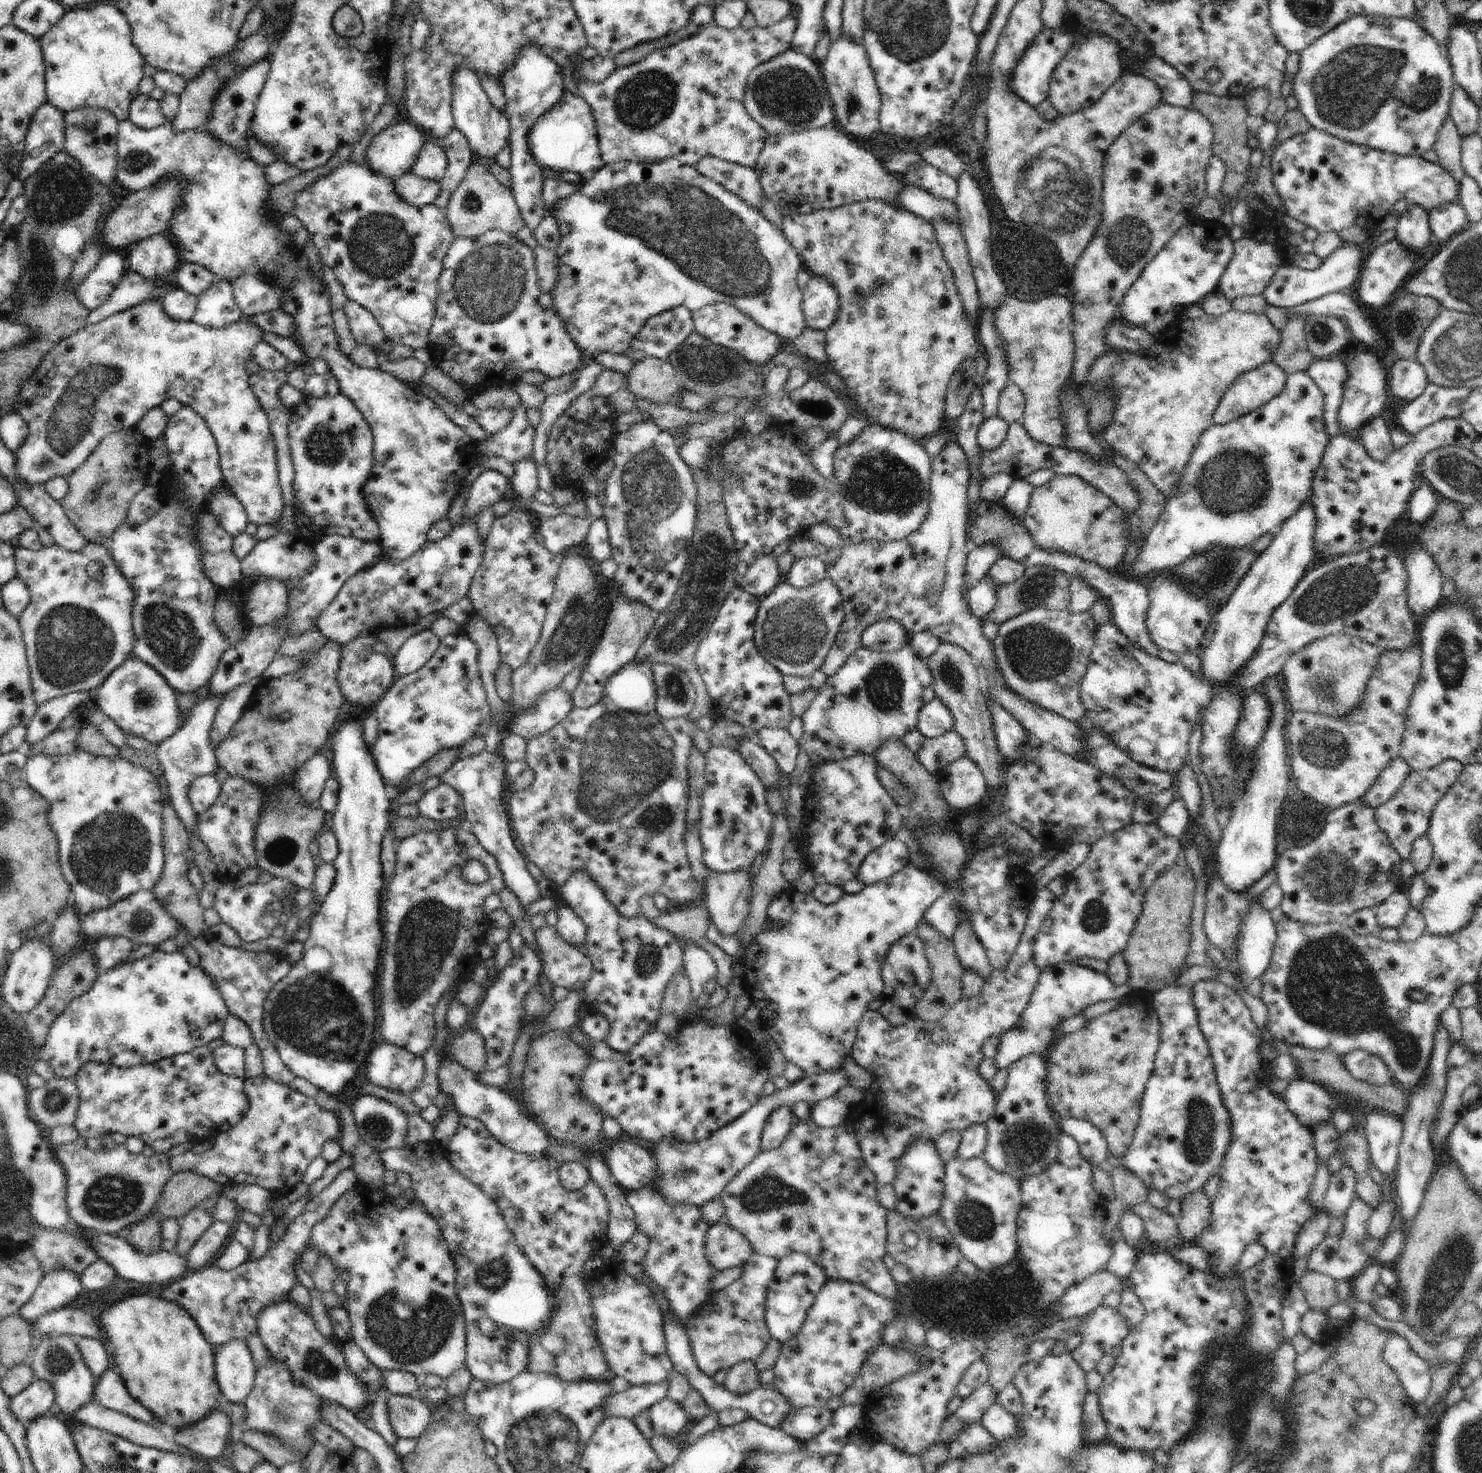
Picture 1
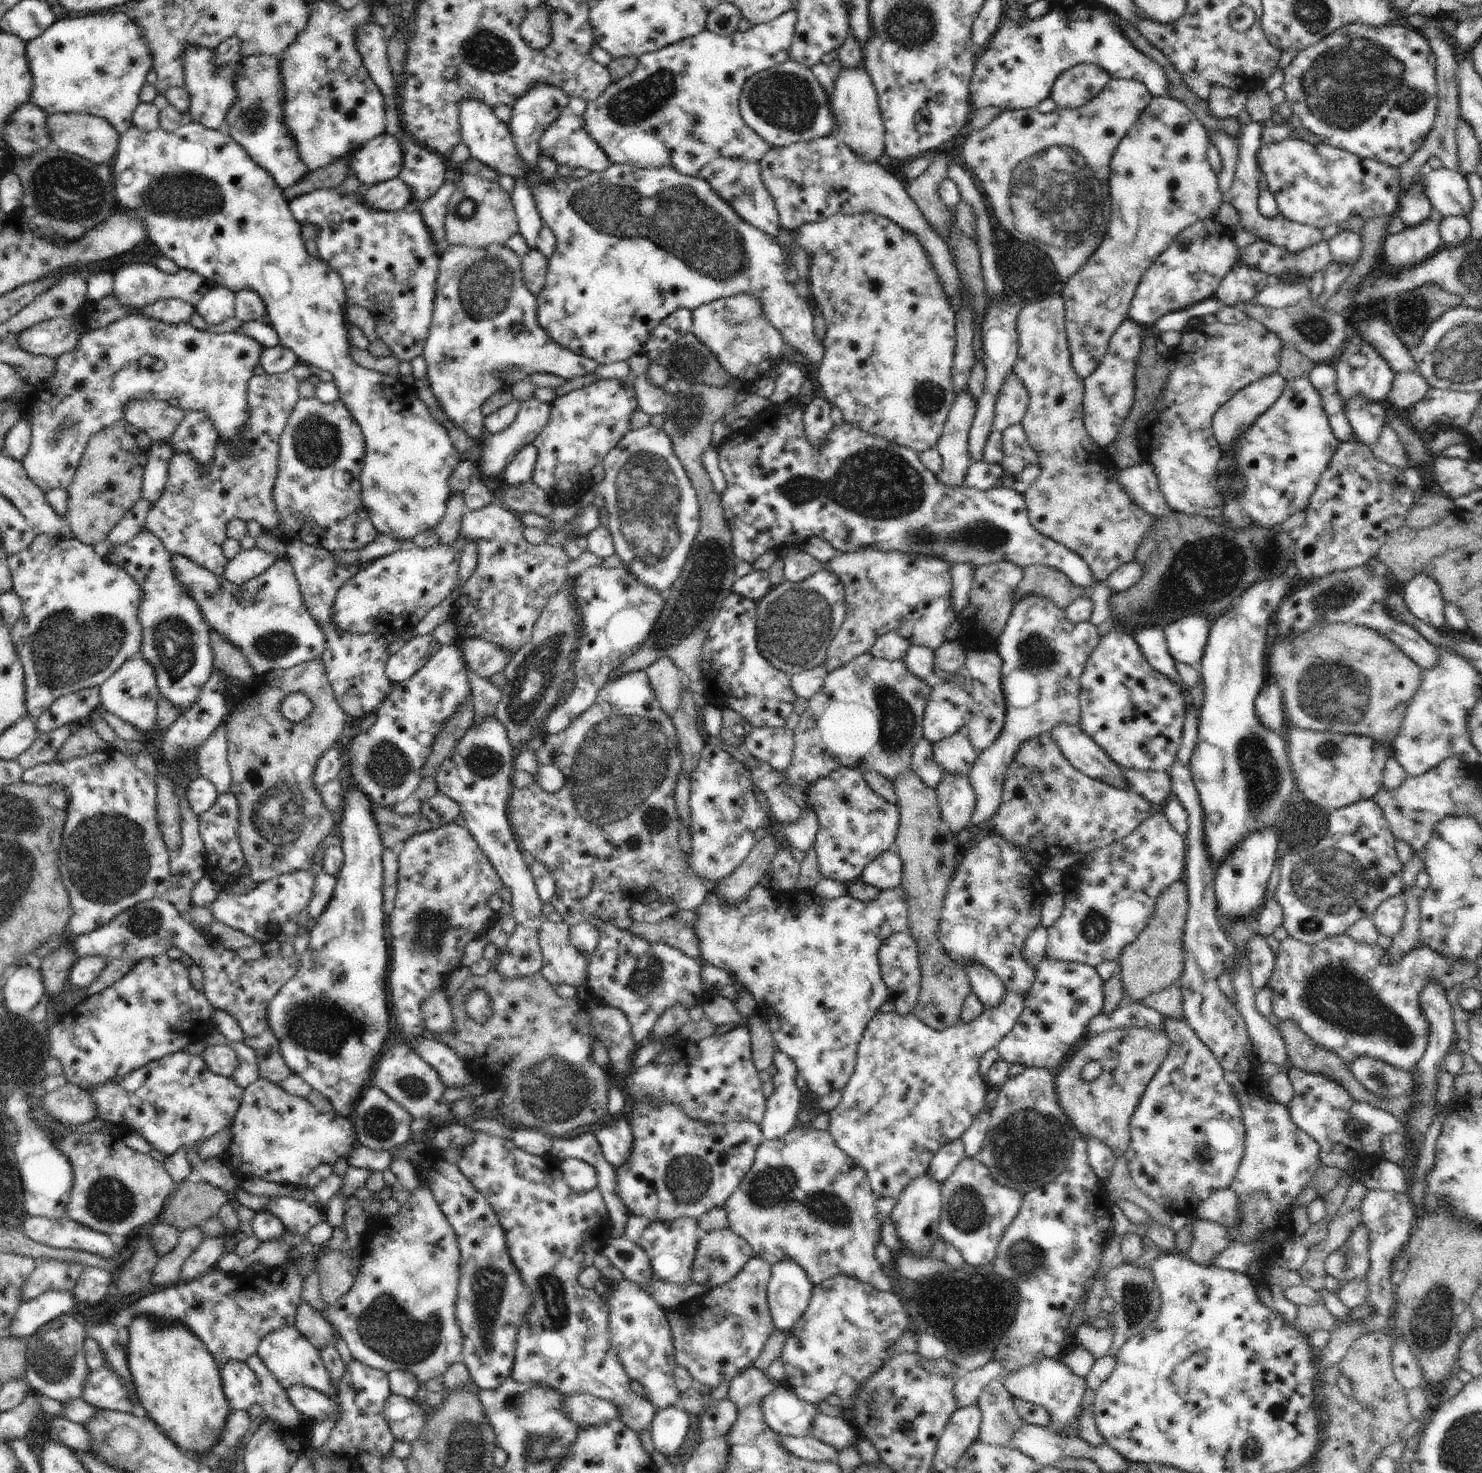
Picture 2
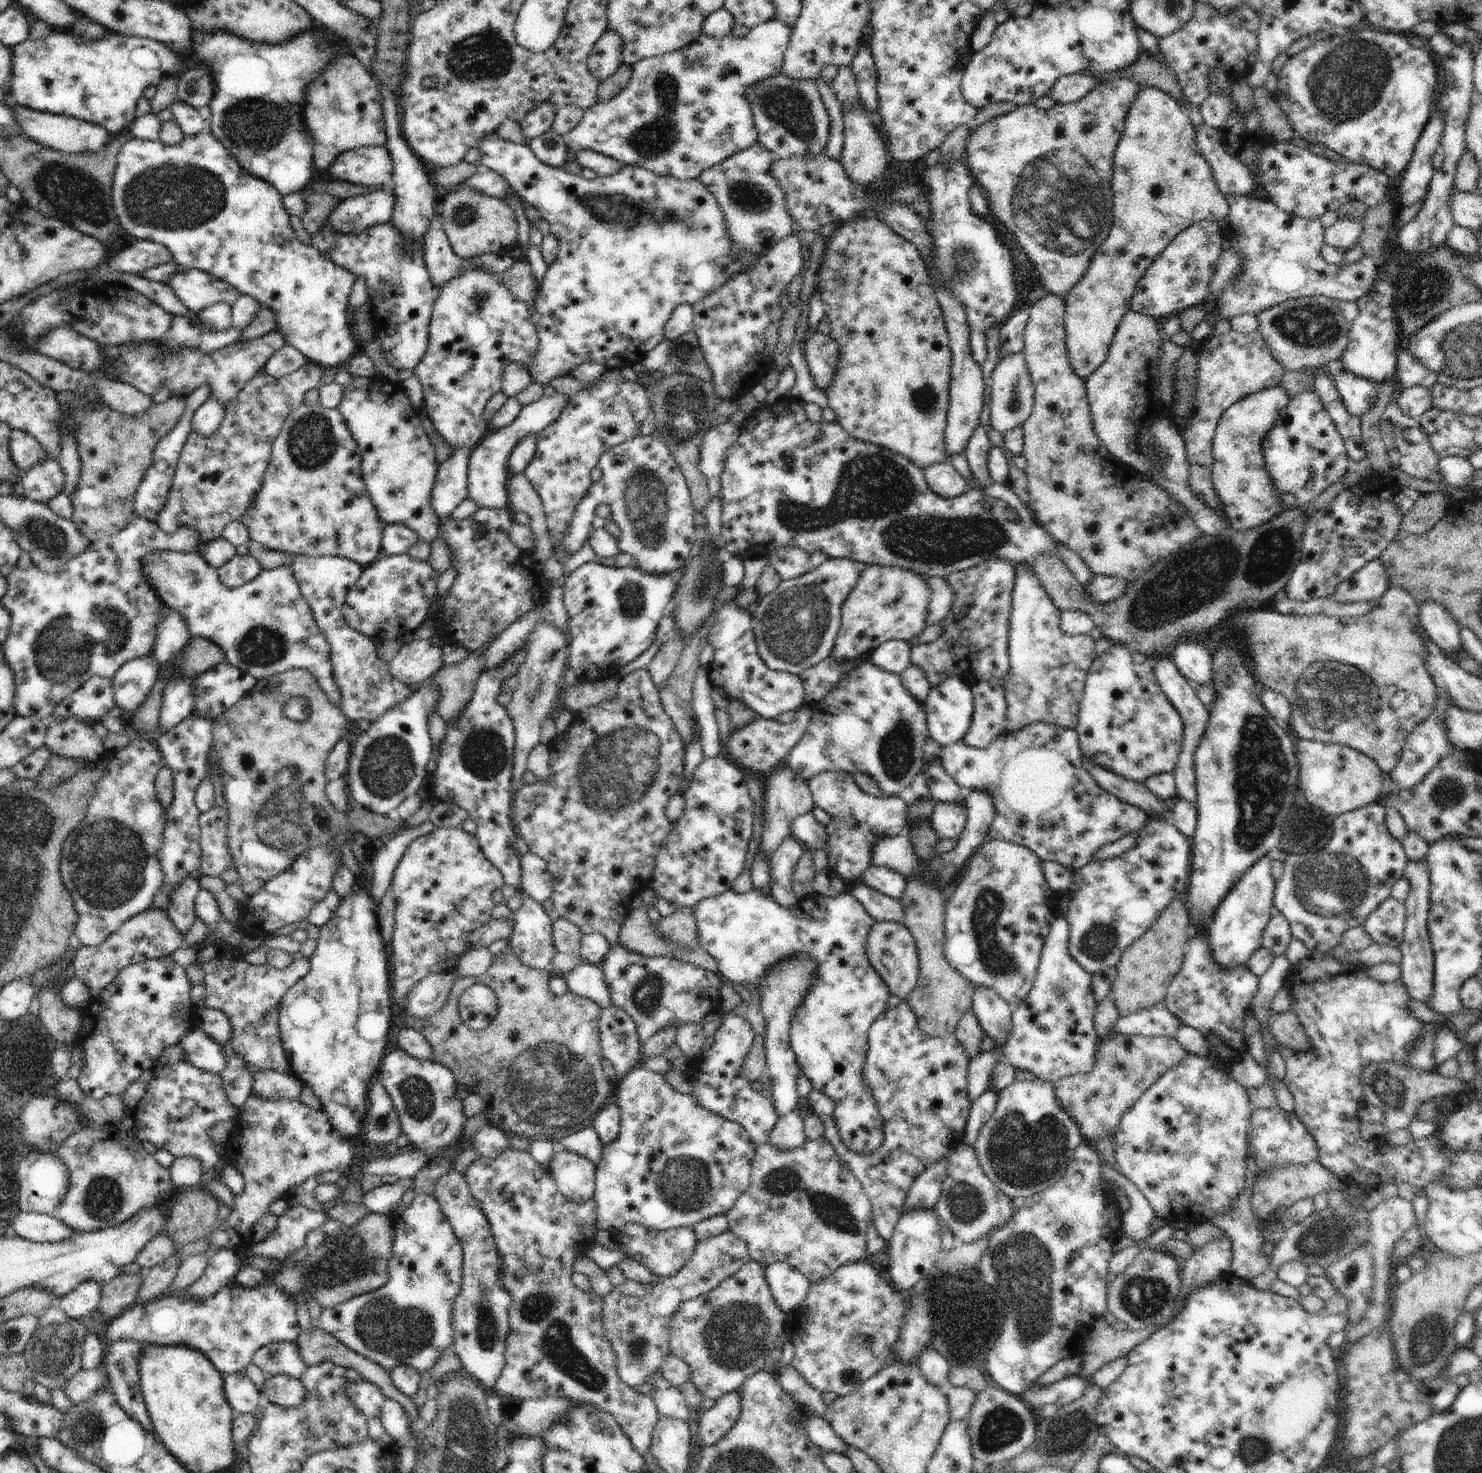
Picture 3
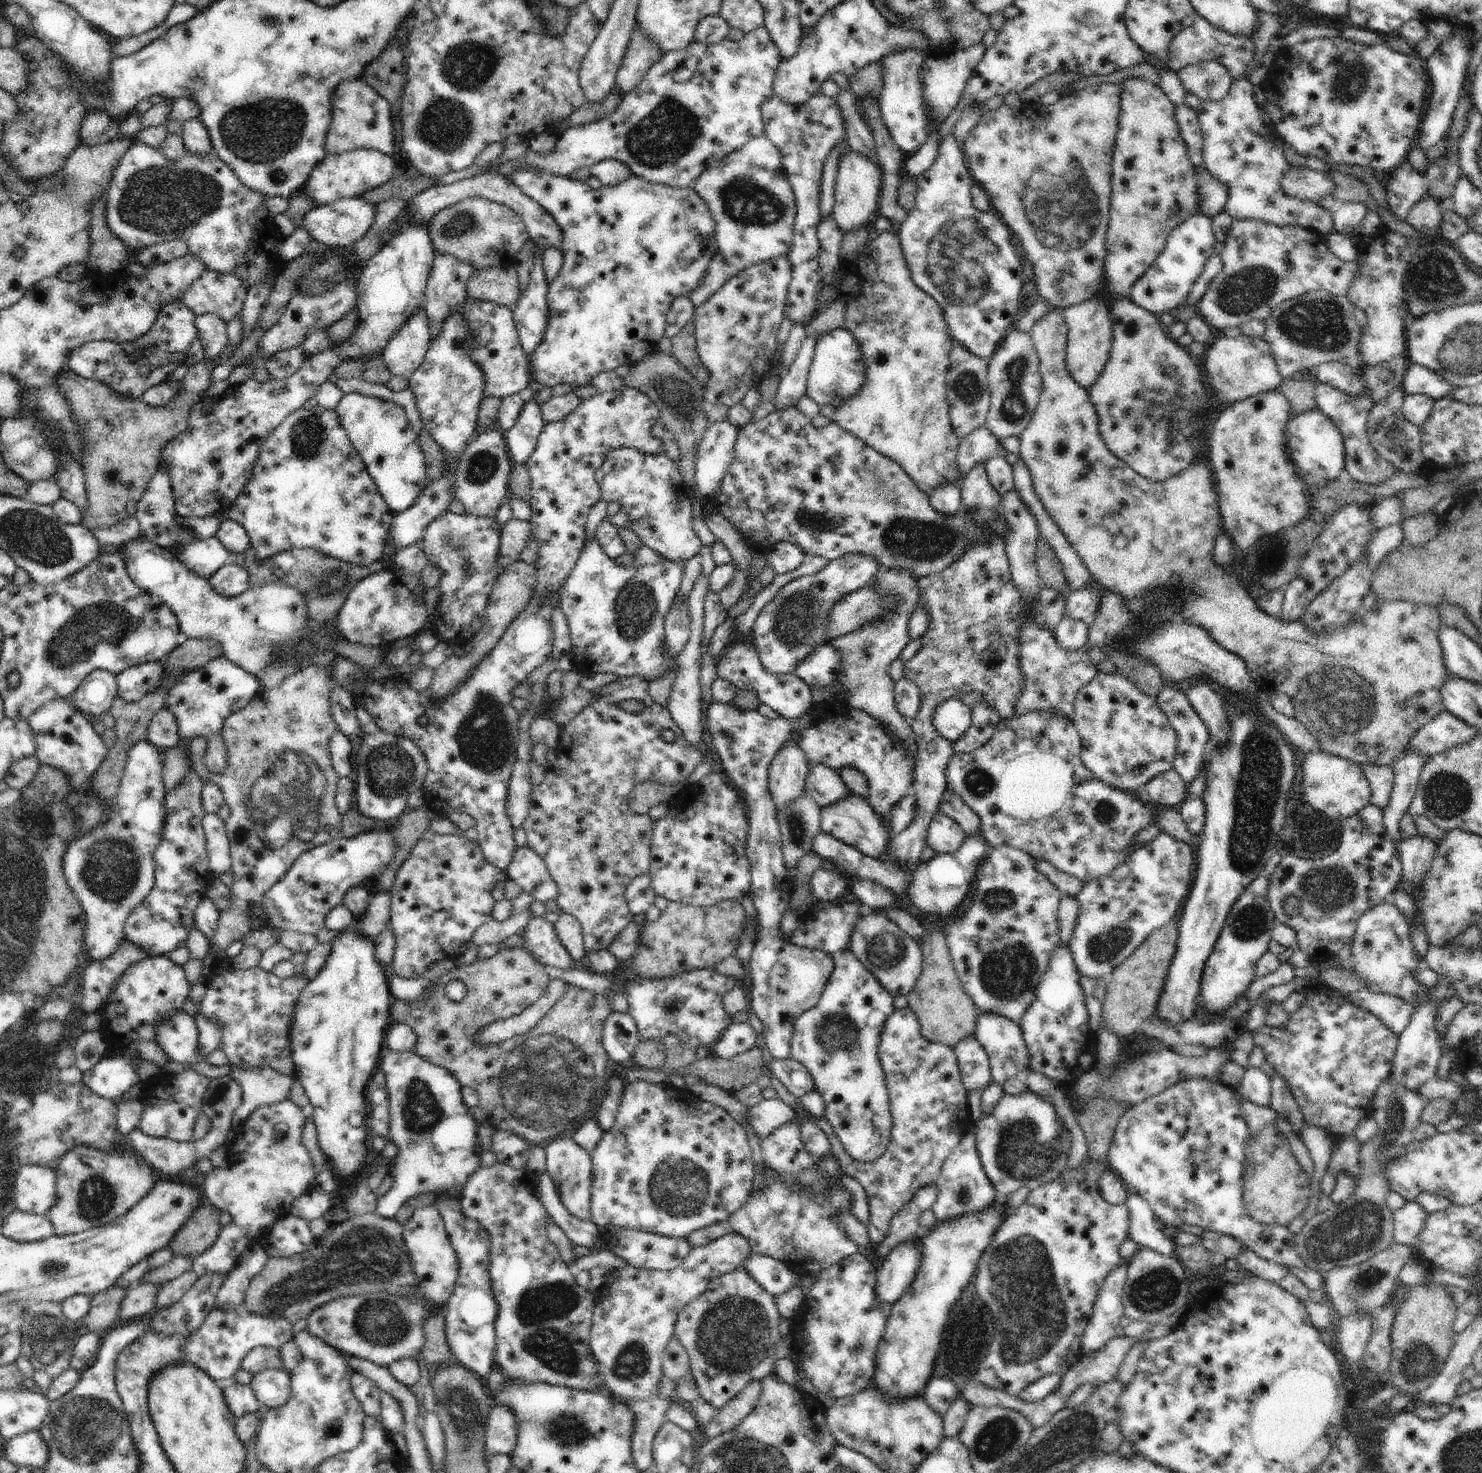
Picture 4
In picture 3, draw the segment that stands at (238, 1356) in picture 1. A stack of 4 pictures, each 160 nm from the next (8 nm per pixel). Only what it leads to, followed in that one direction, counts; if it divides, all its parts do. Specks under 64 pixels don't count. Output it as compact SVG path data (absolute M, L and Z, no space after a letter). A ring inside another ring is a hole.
M244 1371L228 1374L223 1380L227 1402L235 1415L254 1414L256 1408L264 1403L260 1391Z

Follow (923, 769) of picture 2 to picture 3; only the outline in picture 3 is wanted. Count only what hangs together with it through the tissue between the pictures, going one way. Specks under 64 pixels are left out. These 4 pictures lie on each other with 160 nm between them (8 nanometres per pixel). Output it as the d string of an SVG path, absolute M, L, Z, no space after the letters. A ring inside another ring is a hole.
M934 758L928 764L926 770L926 786L936 802L948 802L948 804L965 804L968 794L944 771L944 766L939 758Z

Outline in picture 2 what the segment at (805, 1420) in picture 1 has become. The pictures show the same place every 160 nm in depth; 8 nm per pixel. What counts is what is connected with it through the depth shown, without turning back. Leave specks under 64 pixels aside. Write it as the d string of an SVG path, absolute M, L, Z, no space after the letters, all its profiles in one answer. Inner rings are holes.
M819 1410L808 1437L816 1438L816 1440L832 1446L837 1451L844 1450L848 1446L854 1446L858 1449L861 1440L843 1417L826 1416Z

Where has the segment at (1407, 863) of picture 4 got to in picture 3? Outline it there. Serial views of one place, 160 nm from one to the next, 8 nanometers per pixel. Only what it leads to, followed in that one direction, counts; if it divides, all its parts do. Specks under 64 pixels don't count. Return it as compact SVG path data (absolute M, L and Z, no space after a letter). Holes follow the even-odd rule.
M1425 860L1422 862L1408 862L1404 870L1403 878L1410 880L1410 893L1405 901L1406 918L1404 928L1404 939L1399 947L1401 951L1401 978L1404 986L1408 988L1408 994L1418 1002L1428 1002L1434 994L1434 956L1428 934L1427 921L1430 903L1430 872Z

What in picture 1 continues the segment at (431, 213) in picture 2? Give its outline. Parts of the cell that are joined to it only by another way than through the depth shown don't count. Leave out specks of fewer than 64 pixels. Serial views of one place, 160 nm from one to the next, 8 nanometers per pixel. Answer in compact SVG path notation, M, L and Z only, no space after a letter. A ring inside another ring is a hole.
M454 126L452 132L436 144L446 153L448 164L446 172L440 180L440 192L434 199L435 207L445 210L452 193L458 188L470 165L476 160L475 154L470 148L468 139Z

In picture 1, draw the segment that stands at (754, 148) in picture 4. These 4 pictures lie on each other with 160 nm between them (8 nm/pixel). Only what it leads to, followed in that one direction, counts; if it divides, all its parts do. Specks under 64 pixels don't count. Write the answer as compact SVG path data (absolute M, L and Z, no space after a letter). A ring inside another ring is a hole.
M712 155L703 156L695 168L702 176L716 181L728 192L735 194L748 206L760 212L765 192L755 169L734 164Z

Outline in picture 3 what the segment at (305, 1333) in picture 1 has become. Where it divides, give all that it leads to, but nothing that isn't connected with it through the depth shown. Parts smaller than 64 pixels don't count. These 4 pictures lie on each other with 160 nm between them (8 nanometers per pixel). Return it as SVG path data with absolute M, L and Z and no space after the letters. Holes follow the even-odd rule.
M297 1340L294 1342L272 1342L260 1348L251 1364L256 1364L267 1376L290 1376L300 1380L308 1370L308 1364L300 1358Z

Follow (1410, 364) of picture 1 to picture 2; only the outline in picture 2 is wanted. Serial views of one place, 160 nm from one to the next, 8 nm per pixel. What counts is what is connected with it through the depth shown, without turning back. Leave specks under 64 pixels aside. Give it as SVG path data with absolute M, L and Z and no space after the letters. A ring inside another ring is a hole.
M1400 372L1395 374L1391 392L1387 395L1389 402L1400 410L1410 412L1418 402L1424 398L1424 394L1429 390L1427 381L1415 372Z

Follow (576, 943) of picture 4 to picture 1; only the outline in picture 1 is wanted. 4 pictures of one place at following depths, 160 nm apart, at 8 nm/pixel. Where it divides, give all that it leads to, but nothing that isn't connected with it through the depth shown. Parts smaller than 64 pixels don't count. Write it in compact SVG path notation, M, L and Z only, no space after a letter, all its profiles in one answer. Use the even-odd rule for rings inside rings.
M547 925L534 932L539 957L553 987L581 991L590 980L593 964L583 949L568 944L556 929Z

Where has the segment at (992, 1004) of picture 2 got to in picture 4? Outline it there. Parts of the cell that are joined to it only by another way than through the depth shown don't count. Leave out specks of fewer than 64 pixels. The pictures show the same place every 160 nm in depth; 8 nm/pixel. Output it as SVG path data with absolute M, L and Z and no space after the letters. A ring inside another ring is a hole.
M988 1012L988 1014L978 1014L975 1027L976 1040L980 1042L989 1058L992 1081L1002 1085L1010 1078L1023 1077L1029 1072L1030 1054L1022 1038L1022 1029L1019 1024L996 1012Z

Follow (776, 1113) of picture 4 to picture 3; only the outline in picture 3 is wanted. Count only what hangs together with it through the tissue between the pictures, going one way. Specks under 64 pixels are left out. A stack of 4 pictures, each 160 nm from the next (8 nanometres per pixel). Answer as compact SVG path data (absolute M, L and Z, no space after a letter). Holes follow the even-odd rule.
M729 1014L722 1020L720 1028L713 1036L712 1046L688 1061L686 1074L688 1080L692 1082L691 1095L702 1108L727 1120L738 1122L740 1126L746 1128L753 1143L760 1147L769 1142L771 1131L778 1122L778 1114L774 1110L773 1102L752 1090L748 1078L741 1074L744 1058L748 1056L756 1038L754 1029L745 1016Z

